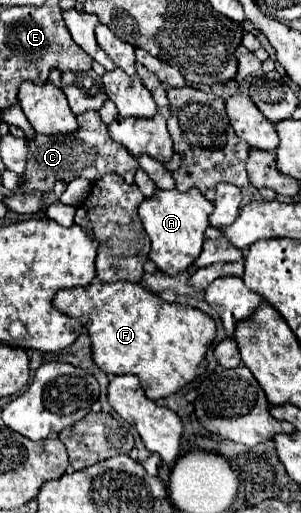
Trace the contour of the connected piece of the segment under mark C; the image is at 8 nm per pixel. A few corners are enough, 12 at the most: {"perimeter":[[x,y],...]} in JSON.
{"perimeter":[[98,112],[78,114],[72,134],[26,140],[22,190],[48,192],[76,176],[120,174],[138,160]]}

